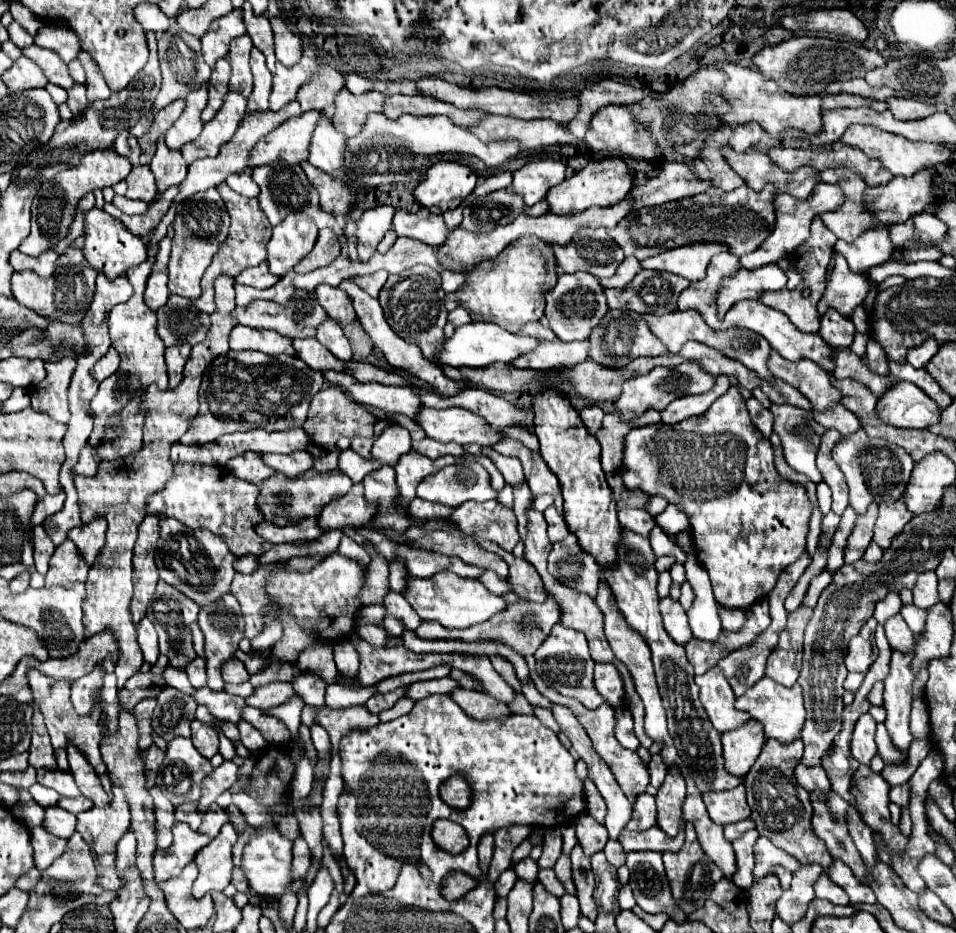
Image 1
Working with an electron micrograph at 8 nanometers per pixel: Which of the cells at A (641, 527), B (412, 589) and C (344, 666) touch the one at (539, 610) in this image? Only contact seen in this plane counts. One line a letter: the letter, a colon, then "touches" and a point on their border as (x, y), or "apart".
A: apart
B: touches (467, 627)
C: apart

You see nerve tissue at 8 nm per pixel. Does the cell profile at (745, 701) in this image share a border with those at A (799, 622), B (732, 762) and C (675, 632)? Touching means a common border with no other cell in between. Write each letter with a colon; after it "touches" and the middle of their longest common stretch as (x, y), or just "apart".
A: touches (780, 683)
B: touches (762, 726)
C: apart

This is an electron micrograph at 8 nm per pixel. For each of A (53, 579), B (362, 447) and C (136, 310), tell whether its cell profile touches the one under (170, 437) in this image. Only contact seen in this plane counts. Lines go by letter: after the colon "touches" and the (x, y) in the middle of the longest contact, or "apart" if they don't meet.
A: touches (87, 574)
B: apart
C: touches (155, 386)

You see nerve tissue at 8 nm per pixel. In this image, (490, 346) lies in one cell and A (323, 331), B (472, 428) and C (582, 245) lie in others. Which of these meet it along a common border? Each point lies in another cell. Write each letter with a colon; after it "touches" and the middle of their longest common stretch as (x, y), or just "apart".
A: apart
B: apart
C: apart

